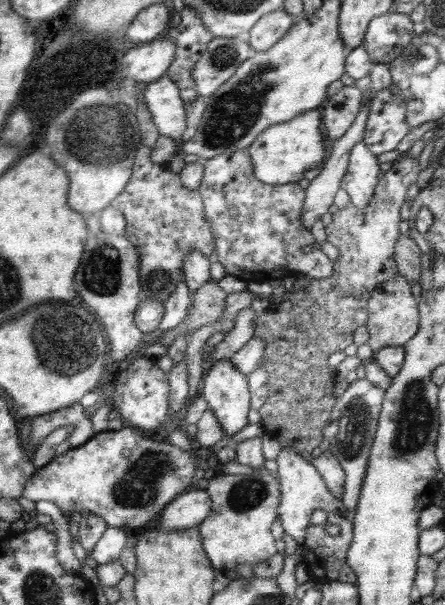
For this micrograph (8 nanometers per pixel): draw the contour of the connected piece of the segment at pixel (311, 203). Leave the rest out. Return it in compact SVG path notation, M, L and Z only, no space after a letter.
M370 98L369 102L367 102L367 104L363 106L363 109L357 114L356 120L351 124L347 133L340 140L333 142L333 150L331 150L331 155L327 158L327 162L325 162L321 174L316 178L313 178L313 180L310 181L311 184L307 186L307 189L305 190L306 196L303 204L303 212L301 212L301 221L303 221L303 225L305 225L307 229L310 229L315 221L320 220L321 215L328 212L329 206L334 204L335 194L337 194L337 190L341 187L343 178L345 177L345 174L347 174L350 162L349 153L351 153L355 144L364 140L371 102L372 100Z

